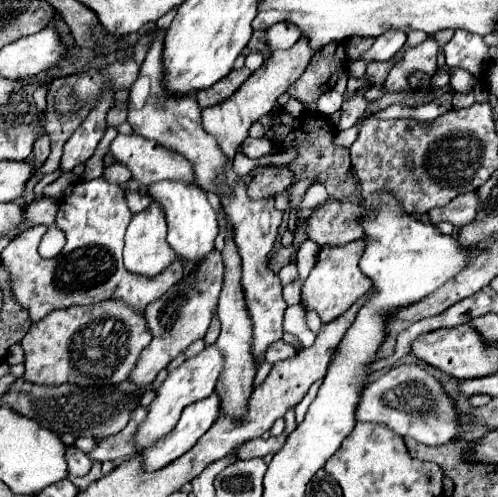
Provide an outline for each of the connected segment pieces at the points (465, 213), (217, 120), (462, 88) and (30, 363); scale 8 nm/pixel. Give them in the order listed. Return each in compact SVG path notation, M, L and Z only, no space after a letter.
M468 192L464 196L458 196L456 200L448 202L444 208L434 208L428 212L428 220L432 224L440 224L440 222L450 222L456 228L466 226L474 216L476 216L476 208L478 208L478 200L476 194Z
M300 38L290 50L284 52L272 52L270 58L260 66L260 70L252 72L250 78L224 102L204 108L202 110L202 128L216 138L220 150L228 156L228 160L234 160L236 148L248 138L248 130L254 122L258 122L262 116L266 116L272 106L276 104L278 96L284 94L288 90L288 86L300 78L300 74L304 74L306 66L310 64L310 56L312 56L312 48L308 48L308 42L304 38Z
M458 68L450 70L450 88L454 92L470 92L476 82L478 82L476 76L468 76L468 72L464 70L458 70Z
M106 300L92 308L66 308L44 316L22 338L26 354L24 378L42 386L114 386L128 378L144 346L150 344L144 314L132 312L120 300Z

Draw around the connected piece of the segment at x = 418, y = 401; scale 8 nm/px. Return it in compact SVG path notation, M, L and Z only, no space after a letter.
M398 366L368 382L356 406L356 422L384 424L400 436L410 436L420 444L436 446L452 440L458 434L454 402L444 394L442 384L434 380L422 366Z

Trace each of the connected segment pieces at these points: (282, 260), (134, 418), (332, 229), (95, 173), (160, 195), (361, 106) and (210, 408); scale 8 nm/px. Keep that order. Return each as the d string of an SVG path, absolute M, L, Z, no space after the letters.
M288 246L288 248L278 248L272 256L270 256L270 262L268 262L268 268L272 270L272 272L280 272L280 268L284 266L284 264L288 264L288 260L290 260L290 254L294 252L294 246Z
M136 408L128 420L128 426L124 430L120 430L118 434L98 440L96 448L88 452L90 460L98 460L98 462L106 462L106 460L118 460L118 458L132 458L136 456L136 448L132 446L132 436L138 428L138 424L144 420L146 416L146 408Z
M326 200L306 220L304 230L318 246L342 246L356 238L364 238L360 216L364 208L348 200Z
M106 128L106 134L104 134L103 138L99 142L94 156L86 162L86 170L84 170L84 174L82 174L82 178L84 180L92 180L92 178L100 178L102 174L104 174L104 156L108 153L108 144L114 140L114 136L116 136L118 132L116 132L116 128Z
M156 182L148 188L148 194L160 202L168 222L168 244L178 258L188 262L204 260L214 250L214 240L218 236L218 220L214 208L206 200L206 192L198 186L188 186L180 182Z
M356 92L354 98L344 100L344 106L342 106L342 118L340 118L338 128L340 128L340 130L352 128L352 126L362 118L362 114L366 114L366 110L368 110L368 102L364 100L362 92Z
M212 392L206 400L194 402L188 408L184 408L176 428L168 432L168 436L160 438L158 444L142 452L144 470L150 472L160 470L172 460L186 454L198 442L198 438L204 432L208 432L208 428L216 422L218 414L220 414L220 396L216 392Z

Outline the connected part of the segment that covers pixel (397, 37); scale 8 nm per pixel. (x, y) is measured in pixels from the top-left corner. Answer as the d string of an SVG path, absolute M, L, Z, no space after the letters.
M384 32L382 36L376 38L376 42L372 44L372 48L368 52L364 52L360 58L366 62L384 62L390 60L406 42L406 34L404 32Z

